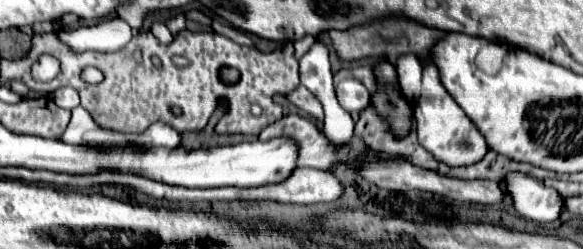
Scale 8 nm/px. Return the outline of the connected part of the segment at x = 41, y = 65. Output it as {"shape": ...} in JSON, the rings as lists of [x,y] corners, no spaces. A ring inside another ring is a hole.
{"shape":[[[42,55],[31,68],[31,75],[37,81],[48,82],[53,80],[60,71],[60,63],[50,55]]]}

